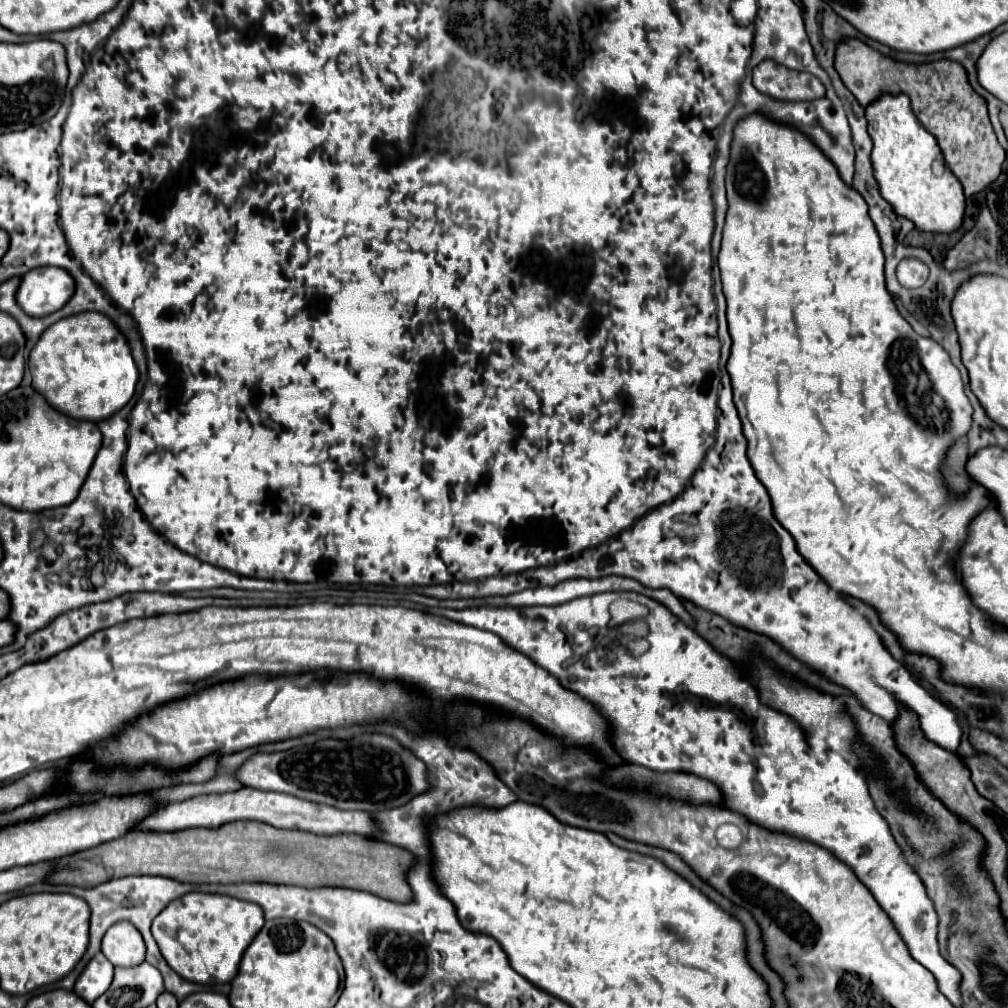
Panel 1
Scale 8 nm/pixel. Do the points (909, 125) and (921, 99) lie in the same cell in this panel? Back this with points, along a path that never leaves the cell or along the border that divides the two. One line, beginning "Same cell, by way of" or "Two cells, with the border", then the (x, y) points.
Two cells, with the border (865, 108), (869, 103), (877, 100), (882, 93), (905, 93), (908, 95), (914, 115), (936, 138), (946, 165), (962, 185)

